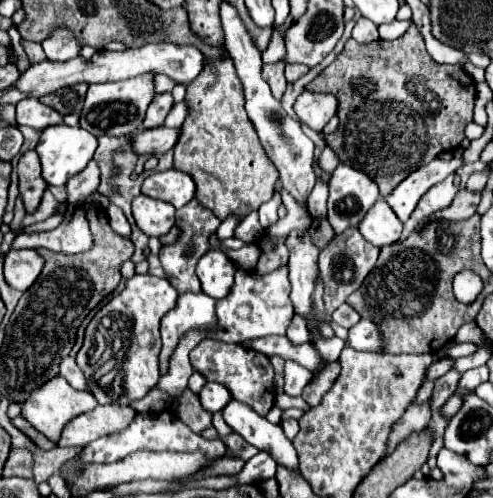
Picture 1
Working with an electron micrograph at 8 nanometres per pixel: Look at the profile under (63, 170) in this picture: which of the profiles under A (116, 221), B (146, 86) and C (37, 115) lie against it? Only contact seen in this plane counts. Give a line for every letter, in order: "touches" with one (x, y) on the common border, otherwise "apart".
A: apart
B: touches (87, 130)
C: touches (52, 125)

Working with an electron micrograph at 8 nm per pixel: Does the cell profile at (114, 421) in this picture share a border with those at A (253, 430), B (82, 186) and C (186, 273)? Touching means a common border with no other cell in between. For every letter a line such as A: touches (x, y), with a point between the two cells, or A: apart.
A: apart
B: apart
C: apart

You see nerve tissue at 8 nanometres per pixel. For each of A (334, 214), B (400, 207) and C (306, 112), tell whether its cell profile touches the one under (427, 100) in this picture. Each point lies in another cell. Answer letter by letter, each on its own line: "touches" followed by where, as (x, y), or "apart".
A: touches (366, 175)
B: touches (410, 173)
C: touches (330, 93)

